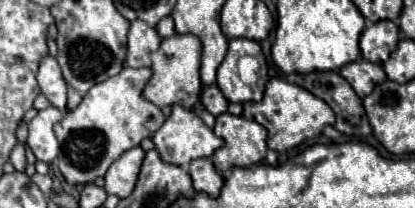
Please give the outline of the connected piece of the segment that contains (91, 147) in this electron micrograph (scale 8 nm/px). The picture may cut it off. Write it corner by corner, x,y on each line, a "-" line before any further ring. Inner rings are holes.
123,66
123,70
117,76
107,78
101,84
95,84
83,98
83,102
75,108
75,110
67,110
67,114
63,116
61,122
57,122
55,126
55,136
59,140
59,156
57,156
57,164
59,164
59,172
63,174
63,178
71,184
71,186
85,186
85,184
93,184
95,178
105,176
105,172
109,170
109,166
121,156
125,154
129,148
139,146
139,142
143,138
151,138
157,128
161,128
161,124
165,122
161,110
143,100
141,90
147,84
147,80
151,78
151,68
129,68

